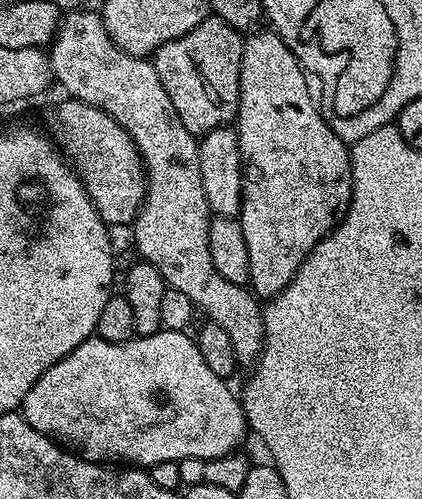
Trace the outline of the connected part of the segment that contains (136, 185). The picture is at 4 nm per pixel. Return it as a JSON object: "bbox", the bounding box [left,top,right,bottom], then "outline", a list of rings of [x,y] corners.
{"bbox":[51,97,145,229],"outline":[[[65,97],[62,100],[53,111],[53,131],[51,130],[53,142],[71,160],[78,177],[81,178],[81,184],[87,189],[95,209],[101,214],[101,220],[113,229],[123,226],[124,223],[125,226],[132,224],[137,218],[141,202],[145,199],[145,169],[141,166],[141,155],[137,147],[123,129],[123,125],[119,125],[115,117],[103,113],[103,109],[95,109],[95,105],[87,105],[72,97]]]}

